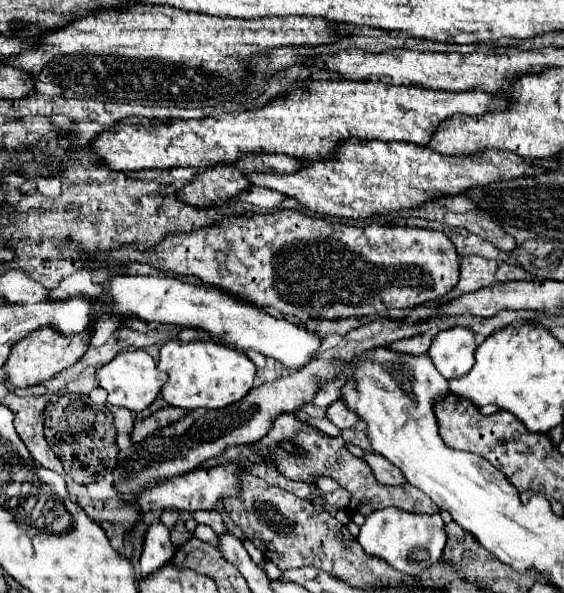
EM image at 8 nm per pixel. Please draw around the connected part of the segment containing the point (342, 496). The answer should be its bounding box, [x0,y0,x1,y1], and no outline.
[322,488,350,508]

